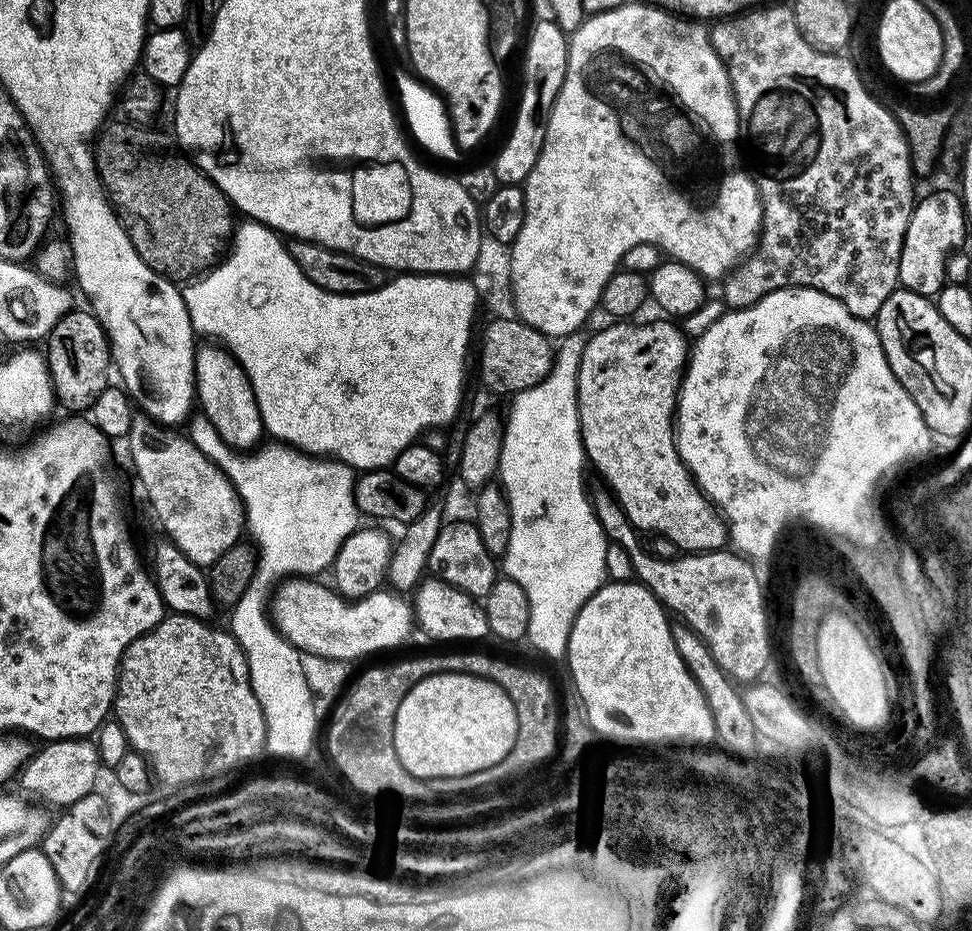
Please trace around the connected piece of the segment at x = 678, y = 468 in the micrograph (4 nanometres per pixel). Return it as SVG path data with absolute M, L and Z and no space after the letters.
M612 324L609 328L604 328L601 332L592 332L588 338L588 345L584 347L584 353L580 359L580 369L576 379L576 401L578 402L578 414L580 415L580 441L584 443L584 454L589 465L592 464L600 471L600 476L605 480L612 496L620 504L621 510L625 512L630 524L641 533L657 532L660 536L665 536L672 544L680 547L679 551L684 554L695 554L697 552L715 552L725 547L729 539L725 521L718 515L714 507L696 481L692 479L691 472L682 462L676 450L674 417L676 414L677 396L680 392L680 382L684 375L686 361L689 357L690 344L685 333L679 327L677 329L672 324Z

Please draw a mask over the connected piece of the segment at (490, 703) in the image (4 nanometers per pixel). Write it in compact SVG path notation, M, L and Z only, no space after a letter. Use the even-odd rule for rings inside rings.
M442 672L412 685L398 700L394 750L417 780L437 782L486 770L514 746L518 718L514 702L494 682L481 676Z

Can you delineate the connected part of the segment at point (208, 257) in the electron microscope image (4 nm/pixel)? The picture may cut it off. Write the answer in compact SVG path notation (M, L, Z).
M109 123L99 133L94 144L96 173L100 175L115 214L142 262L150 265L159 276L166 276L173 282L191 281L209 271L225 255L234 236L234 209L224 191L169 137L168 141L162 133L151 132L153 129L148 126L123 123Z

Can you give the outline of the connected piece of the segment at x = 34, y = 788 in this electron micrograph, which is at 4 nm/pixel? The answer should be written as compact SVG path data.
M88 738L49 741L24 768L18 776L21 786L36 797L65 808L86 794L95 791L100 757L95 743Z

